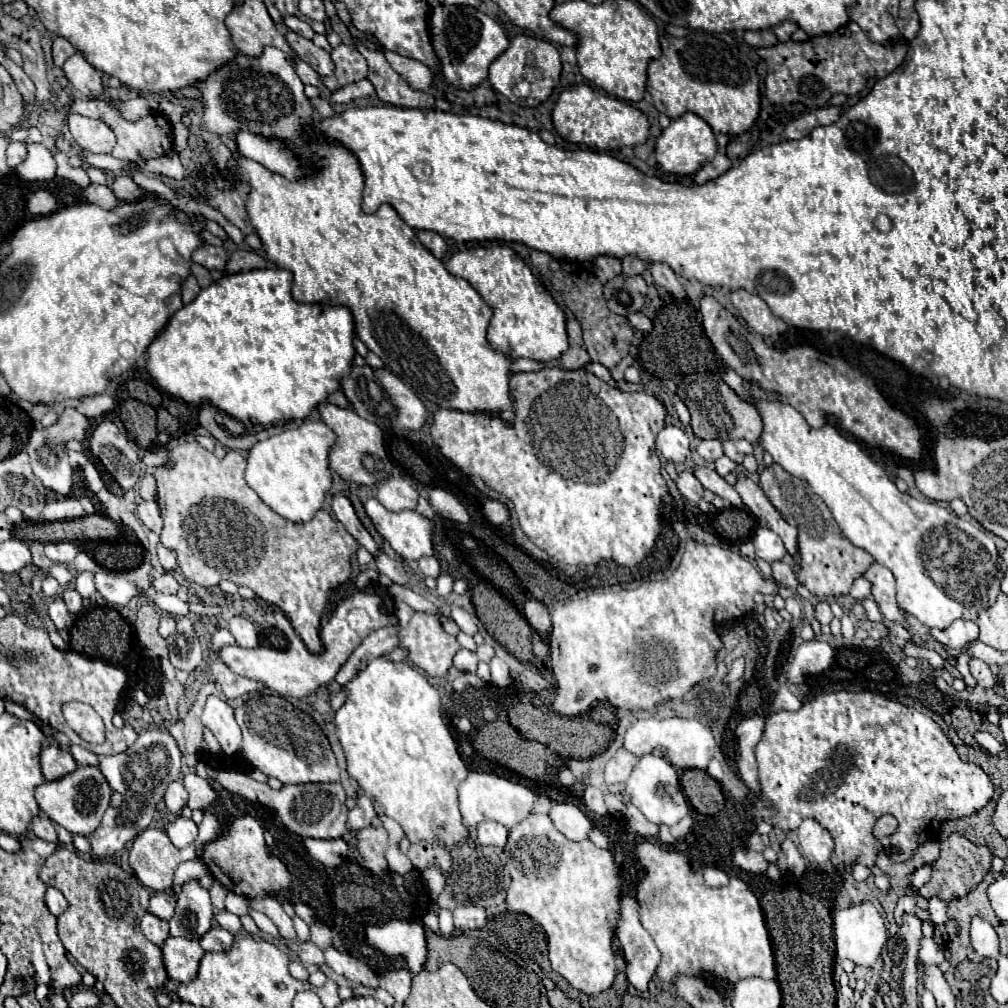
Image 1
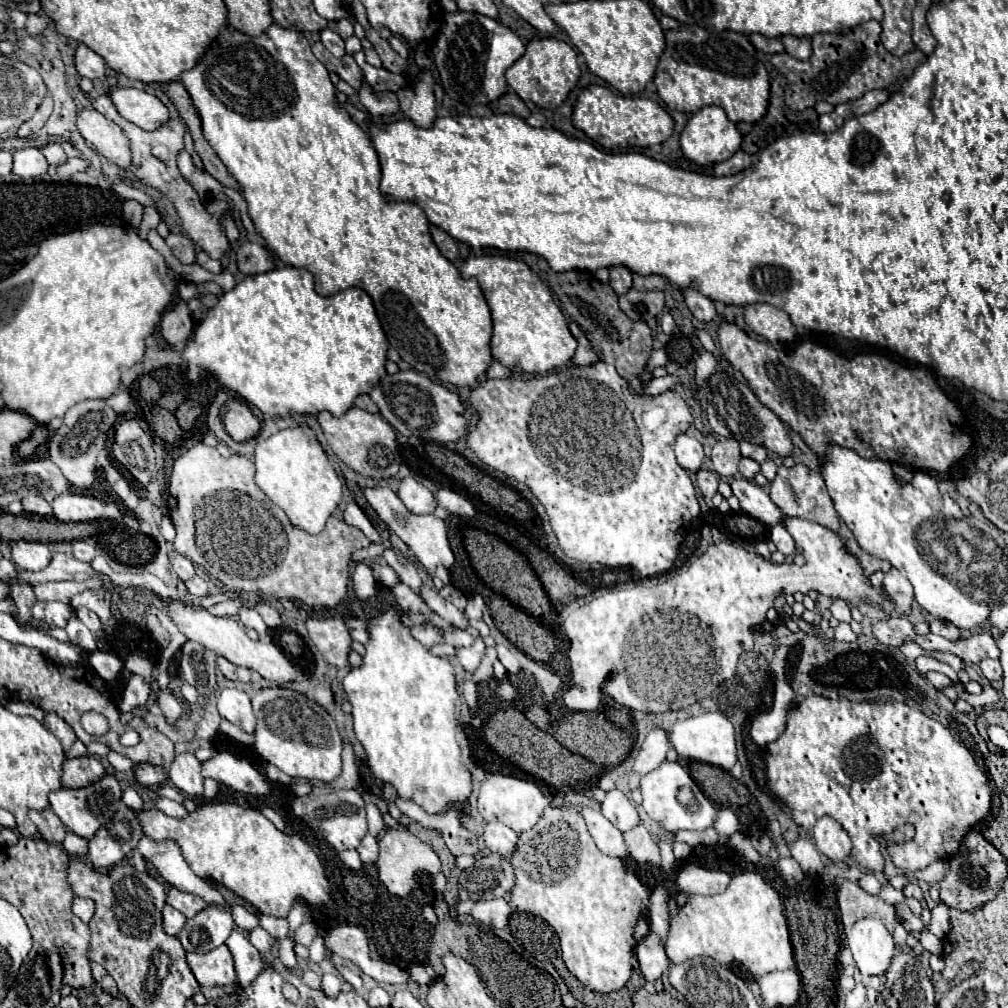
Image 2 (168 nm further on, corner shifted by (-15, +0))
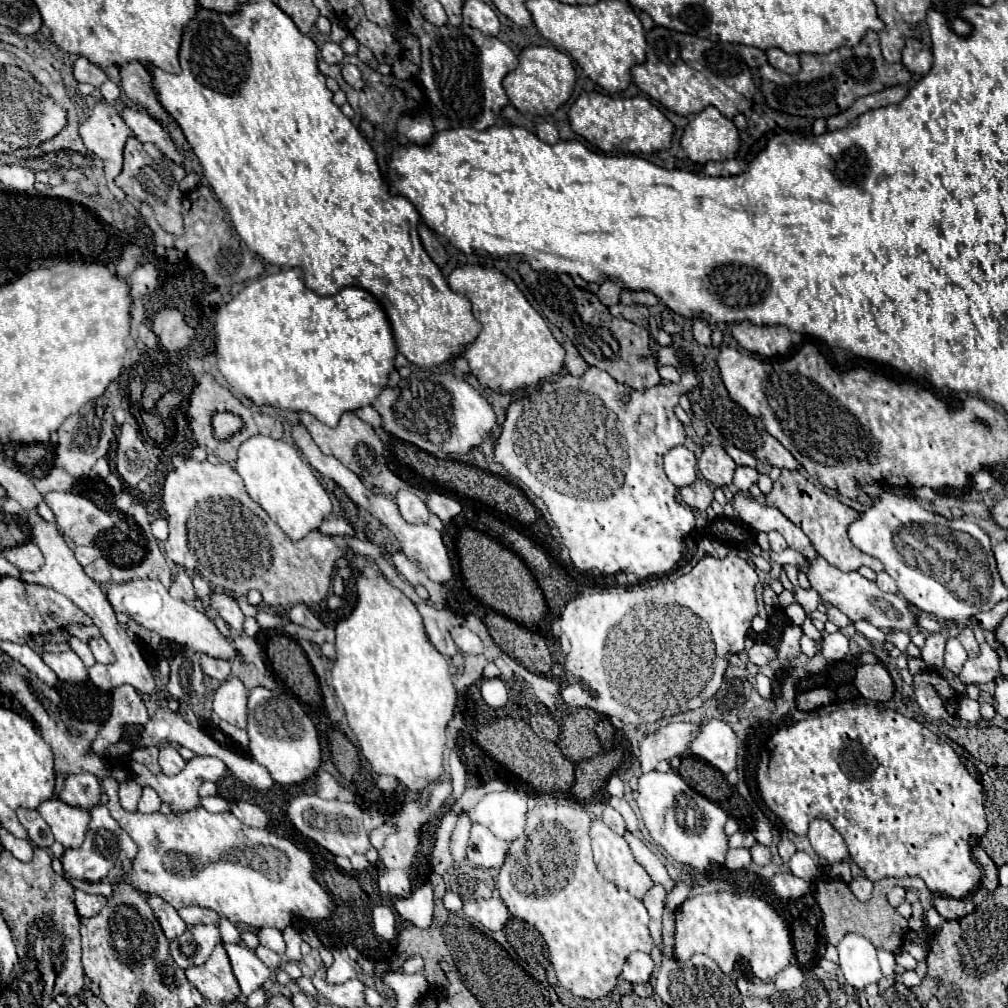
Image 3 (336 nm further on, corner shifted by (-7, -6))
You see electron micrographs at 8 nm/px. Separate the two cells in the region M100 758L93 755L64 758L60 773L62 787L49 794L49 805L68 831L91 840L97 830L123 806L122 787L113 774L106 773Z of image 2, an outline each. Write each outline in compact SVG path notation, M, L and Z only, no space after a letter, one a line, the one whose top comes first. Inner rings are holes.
M93 755L78 758L64 758L60 773L60 783L66 788L81 788L102 778L106 769L100 758Z
M105 773L102 778L81 788L60 787L50 792L49 805L61 822L65 824L68 831L74 832L77 836L82 836L91 840L97 830L107 821L114 817L114 814L123 806L122 787L113 774Z

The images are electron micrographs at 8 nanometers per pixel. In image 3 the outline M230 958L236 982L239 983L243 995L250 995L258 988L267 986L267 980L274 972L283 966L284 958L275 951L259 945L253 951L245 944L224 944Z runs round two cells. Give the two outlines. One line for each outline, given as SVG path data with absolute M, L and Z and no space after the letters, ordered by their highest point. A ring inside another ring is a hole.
M224 944L230 958L236 982L239 983L243 995L250 995L258 988L267 986L267 980L274 976L274 972L269 970L263 962L256 957L255 951L247 948L245 944Z
M261 945L255 950L255 954L259 961L263 962L263 965L273 972L283 966L284 958L282 955L276 954L275 951L271 951Z

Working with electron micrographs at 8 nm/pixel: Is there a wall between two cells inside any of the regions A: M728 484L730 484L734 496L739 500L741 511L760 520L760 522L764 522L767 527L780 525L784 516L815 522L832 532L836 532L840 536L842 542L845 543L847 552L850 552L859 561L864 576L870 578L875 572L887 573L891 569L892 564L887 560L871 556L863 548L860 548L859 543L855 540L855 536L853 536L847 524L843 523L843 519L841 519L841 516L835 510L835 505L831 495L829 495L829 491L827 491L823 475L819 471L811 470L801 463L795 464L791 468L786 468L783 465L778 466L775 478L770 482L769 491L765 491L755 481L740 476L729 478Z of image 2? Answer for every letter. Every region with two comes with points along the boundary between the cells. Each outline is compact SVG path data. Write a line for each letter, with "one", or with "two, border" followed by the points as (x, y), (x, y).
A: two, border (768, 491), (768, 496), (784, 515)

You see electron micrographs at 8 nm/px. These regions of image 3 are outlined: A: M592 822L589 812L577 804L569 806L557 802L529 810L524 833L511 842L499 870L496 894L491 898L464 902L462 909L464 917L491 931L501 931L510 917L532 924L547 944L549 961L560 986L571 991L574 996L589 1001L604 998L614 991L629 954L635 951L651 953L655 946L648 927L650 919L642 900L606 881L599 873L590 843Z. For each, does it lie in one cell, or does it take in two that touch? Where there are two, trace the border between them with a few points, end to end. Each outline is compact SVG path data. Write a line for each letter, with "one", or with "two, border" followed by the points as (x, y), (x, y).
A: two, border (496, 894), (502, 899), (512, 916)

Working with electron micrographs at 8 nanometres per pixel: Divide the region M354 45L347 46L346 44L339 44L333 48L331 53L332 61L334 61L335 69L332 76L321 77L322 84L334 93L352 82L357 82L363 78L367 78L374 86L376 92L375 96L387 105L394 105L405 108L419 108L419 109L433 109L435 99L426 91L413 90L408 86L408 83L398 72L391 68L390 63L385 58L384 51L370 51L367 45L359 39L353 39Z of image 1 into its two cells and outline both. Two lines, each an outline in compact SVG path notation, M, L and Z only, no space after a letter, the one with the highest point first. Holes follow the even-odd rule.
M353 39L356 49L366 59L367 79L372 83L375 96L387 105L405 108L433 109L435 99L426 91L413 90L398 72L391 68L384 51L370 51L359 39Z
M339 44L339 46L333 48L331 58L335 64L332 76L321 77L322 84L330 92L334 93L336 90L352 84L352 82L367 78L368 66L366 59L356 49L355 45Z

